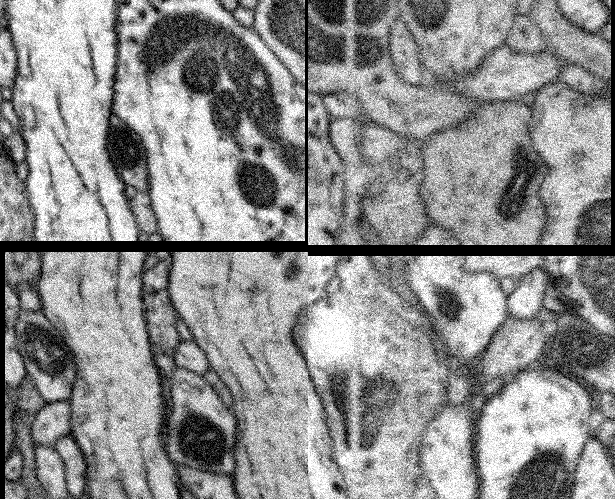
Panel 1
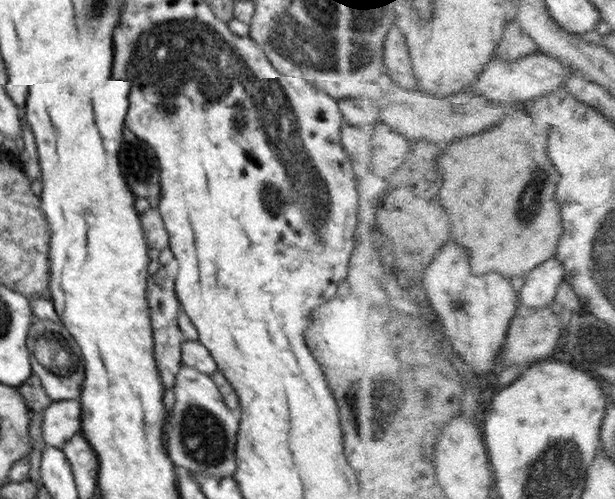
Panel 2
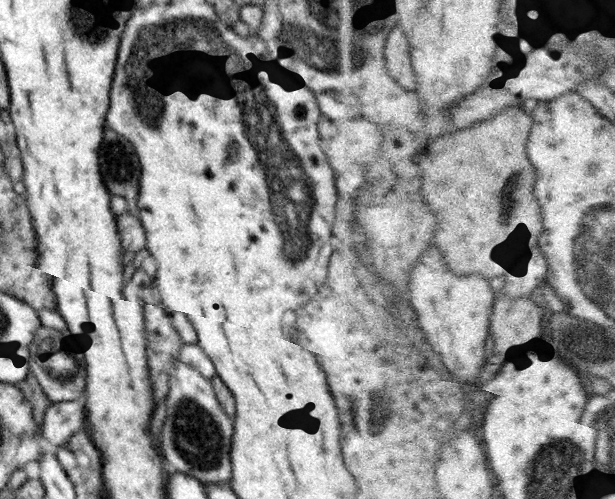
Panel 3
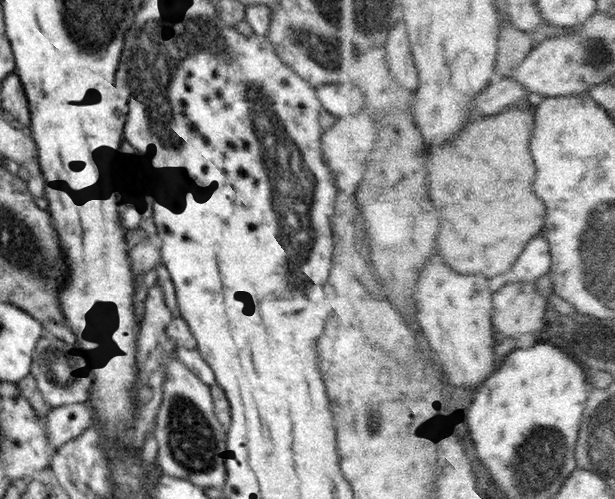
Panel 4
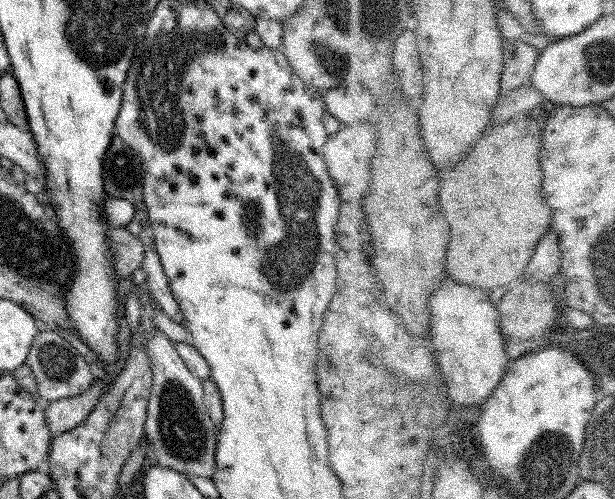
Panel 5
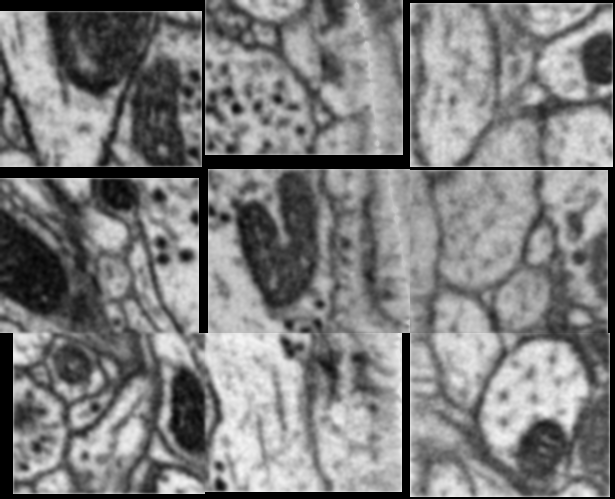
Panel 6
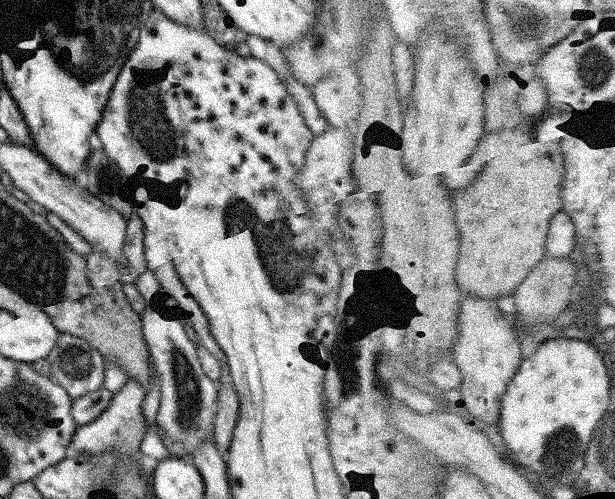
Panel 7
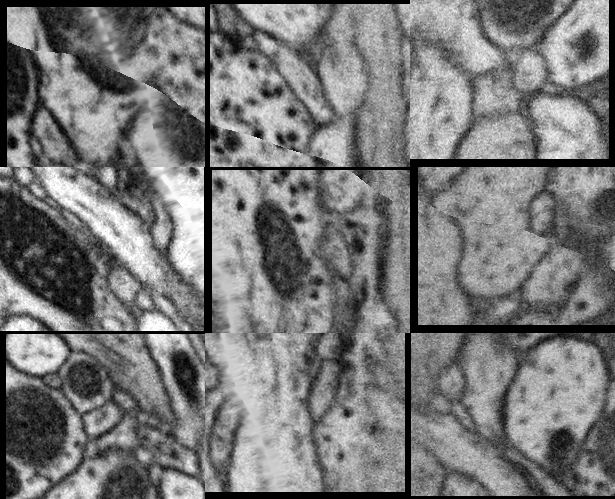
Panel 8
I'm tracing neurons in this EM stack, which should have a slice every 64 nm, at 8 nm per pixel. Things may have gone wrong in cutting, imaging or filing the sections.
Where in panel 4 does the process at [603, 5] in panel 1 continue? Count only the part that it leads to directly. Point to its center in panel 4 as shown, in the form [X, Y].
[567, 0]

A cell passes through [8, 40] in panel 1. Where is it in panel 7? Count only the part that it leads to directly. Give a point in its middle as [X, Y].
[9, 115]

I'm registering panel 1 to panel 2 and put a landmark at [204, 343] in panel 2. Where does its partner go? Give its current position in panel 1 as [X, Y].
[198, 344]

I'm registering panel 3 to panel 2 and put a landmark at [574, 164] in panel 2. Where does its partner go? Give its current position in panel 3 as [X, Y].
[554, 160]

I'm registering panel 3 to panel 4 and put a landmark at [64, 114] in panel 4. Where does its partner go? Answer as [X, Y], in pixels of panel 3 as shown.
[48, 103]

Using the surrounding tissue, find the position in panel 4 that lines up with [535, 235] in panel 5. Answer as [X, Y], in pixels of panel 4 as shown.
[528, 227]

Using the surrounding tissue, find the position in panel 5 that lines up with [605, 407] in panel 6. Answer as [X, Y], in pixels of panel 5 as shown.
[611, 416]

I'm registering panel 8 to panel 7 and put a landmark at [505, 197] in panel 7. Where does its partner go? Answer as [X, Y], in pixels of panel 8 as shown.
[488, 183]

